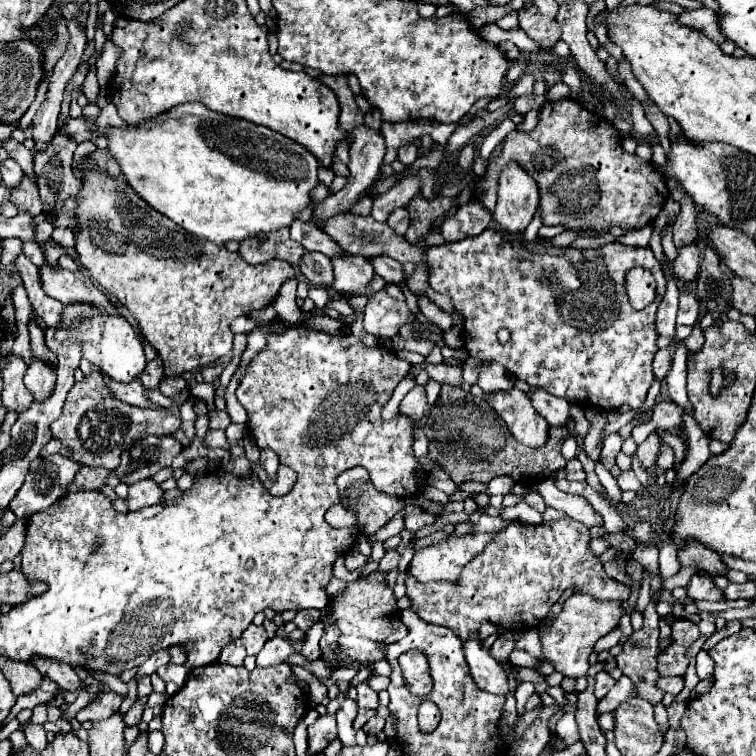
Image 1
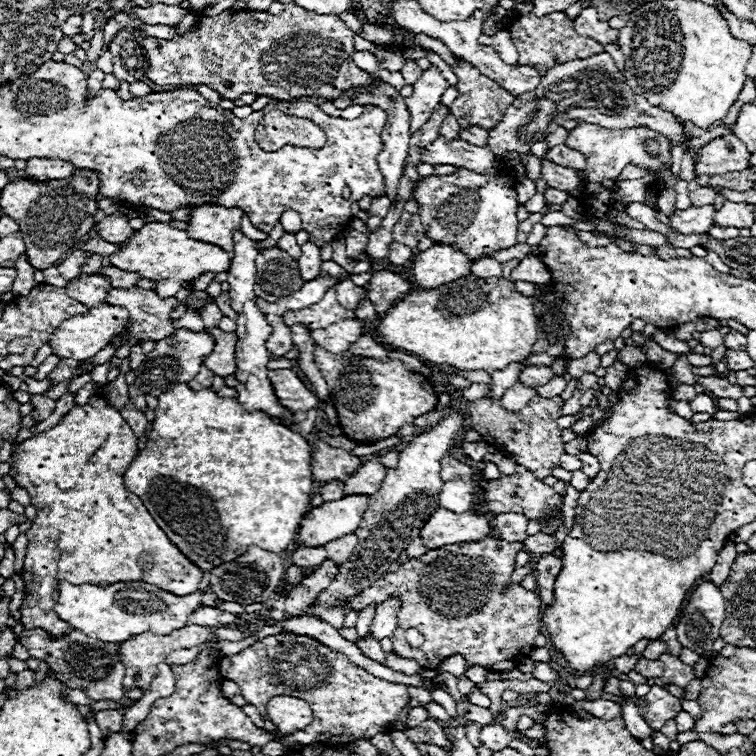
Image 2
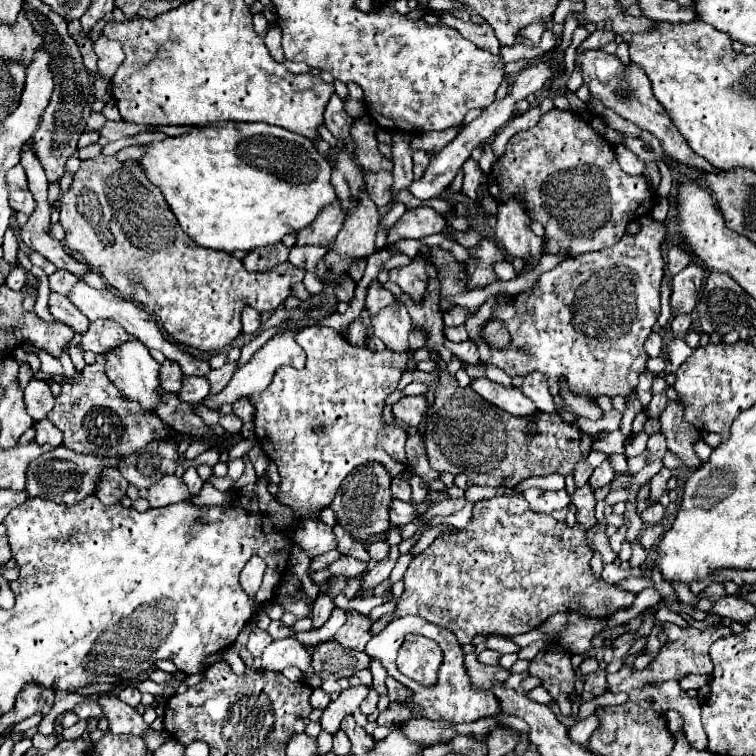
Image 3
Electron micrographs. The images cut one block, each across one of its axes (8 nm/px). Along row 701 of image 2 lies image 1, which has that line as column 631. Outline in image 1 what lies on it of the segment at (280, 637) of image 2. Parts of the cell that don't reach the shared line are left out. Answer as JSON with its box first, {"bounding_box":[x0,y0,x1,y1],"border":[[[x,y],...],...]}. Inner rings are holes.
{"bounding_box":[322,214,666,410],"border":[[[340,214],[322,226],[348,254],[374,258],[390,256],[400,264],[406,262],[426,262],[430,266],[430,286],[452,298],[454,308],[464,316],[464,346],[468,354],[480,362],[498,362],[510,374],[524,380],[528,386],[540,386],[550,394],[568,400],[570,404],[596,406],[602,410],[616,410],[620,406],[630,406],[638,410],[646,402],[646,392],[652,384],[652,358],[656,348],[656,308],[666,292],[666,278],[660,262],[654,258],[652,248],[646,246],[626,246],[612,242],[596,250],[574,250],[574,248],[548,248],[540,240],[526,244],[520,238],[510,238],[496,230],[484,230],[480,236],[466,240],[418,248],[408,244],[402,236],[394,234],[388,224],[380,224],[370,216]],[[642,266],[656,278],[656,298],[644,310],[634,310],[626,294],[626,272]],[[500,328],[510,330],[510,340],[500,344],[496,332]]]}

